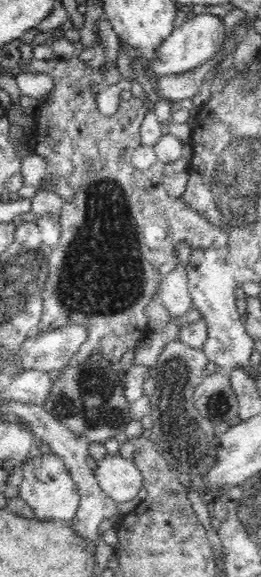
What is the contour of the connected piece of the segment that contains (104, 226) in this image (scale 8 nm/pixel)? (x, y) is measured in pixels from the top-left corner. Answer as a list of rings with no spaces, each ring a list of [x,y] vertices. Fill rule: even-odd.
[[[77,54],[72,56],[69,60],[59,59],[58,57],[45,60],[32,58],[27,62],[26,60],[20,60],[18,68],[21,68],[21,71],[16,71],[16,73],[47,73],[54,80],[52,91],[47,95],[47,98],[40,103],[37,111],[34,113],[37,122],[37,131],[29,140],[29,145],[36,155],[40,155],[40,157],[46,159],[46,173],[41,181],[50,181],[50,179],[54,179],[54,177],[62,177],[62,179],[68,181],[74,190],[74,193],[77,194],[72,201],[64,203],[60,213],[60,230],[62,231],[59,243],[48,257],[49,275],[42,293],[43,314],[38,330],[42,333],[58,329],[58,327],[66,327],[66,325],[70,324],[84,324],[89,332],[88,340],[67,365],[69,365],[69,367],[85,367],[89,364],[93,364],[94,360],[100,356],[117,365],[124,353],[128,351],[136,353],[138,343],[144,337],[150,337],[147,325],[148,316],[145,314],[145,307],[149,306],[152,296],[156,293],[156,290],[158,290],[161,281],[166,278],[168,273],[171,273],[176,269],[176,265],[179,263],[176,245],[180,242],[186,242],[191,246],[191,249],[208,249],[210,247],[222,249],[228,246],[228,232],[226,232],[226,230],[220,230],[220,228],[216,228],[216,226],[212,226],[212,224],[208,222],[208,218],[204,218],[202,215],[192,212],[192,209],[190,209],[189,206],[186,206],[183,197],[174,199],[174,197],[168,196],[166,190],[164,190],[164,186],[161,184],[160,177],[148,177],[148,175],[144,173],[144,170],[136,169],[134,164],[132,164],[132,155],[134,151],[136,151],[136,148],[140,147],[142,143],[140,140],[140,124],[147,111],[146,108],[144,108],[144,101],[140,99],[140,97],[132,96],[129,99],[128,110],[127,112],[124,112],[123,115],[106,117],[102,115],[97,108],[97,98],[96,95],[94,95],[94,91],[90,91],[89,93],[89,83],[91,85],[96,85],[96,83],[104,81],[103,75],[99,69],[88,67]]]

